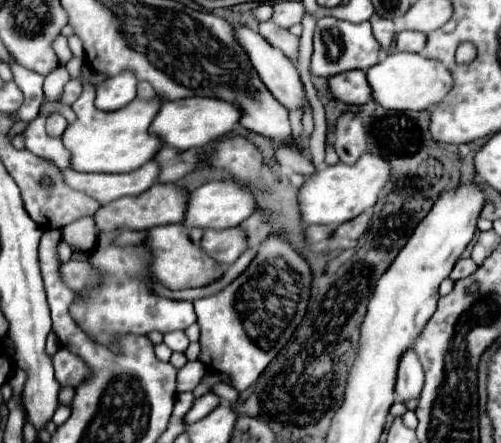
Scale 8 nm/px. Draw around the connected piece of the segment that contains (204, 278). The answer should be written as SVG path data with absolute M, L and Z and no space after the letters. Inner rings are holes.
M178 223L178 225L160 225L160 227L150 229L148 239L144 243L152 249L152 255L154 255L154 263L152 263L154 277L164 287L168 287L172 291L210 285L214 281L218 281L224 273L224 269L210 255L206 255L198 243L194 243L188 237L188 229L182 223Z

